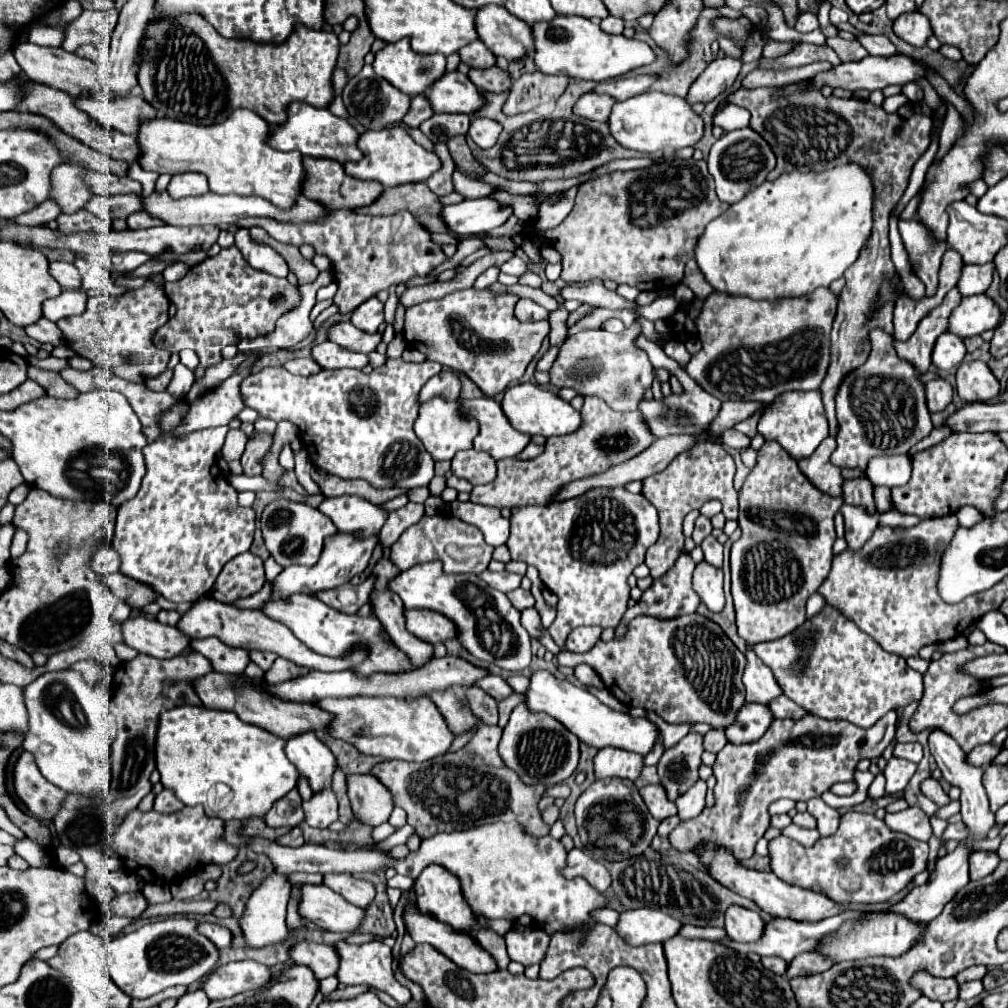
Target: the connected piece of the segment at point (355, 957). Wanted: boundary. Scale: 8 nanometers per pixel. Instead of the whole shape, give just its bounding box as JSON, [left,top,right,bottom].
[336,942,410,1004]

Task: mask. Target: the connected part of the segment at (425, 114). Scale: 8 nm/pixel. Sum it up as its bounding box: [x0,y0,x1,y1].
[404,96,434,126]

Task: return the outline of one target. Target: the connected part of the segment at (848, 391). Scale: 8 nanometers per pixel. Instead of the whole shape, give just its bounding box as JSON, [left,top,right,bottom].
[832,330,932,468]

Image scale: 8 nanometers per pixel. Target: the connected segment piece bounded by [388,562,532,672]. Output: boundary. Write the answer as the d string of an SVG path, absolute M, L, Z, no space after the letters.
M440 562L416 564L390 580L388 588L398 594L404 608L426 608L448 616L458 628L458 640L478 660L494 662L504 670L524 670L530 666L530 636L520 624L520 612L508 598L484 586L476 574L444 574Z

